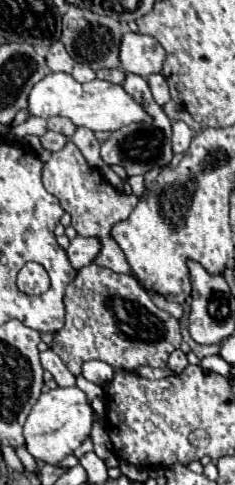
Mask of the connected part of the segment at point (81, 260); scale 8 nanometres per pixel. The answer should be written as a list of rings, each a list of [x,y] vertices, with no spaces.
[[[75,237],[67,249],[67,259],[73,269],[81,269],[89,263],[93,263],[95,255],[99,251],[97,239],[87,239],[87,237]]]

